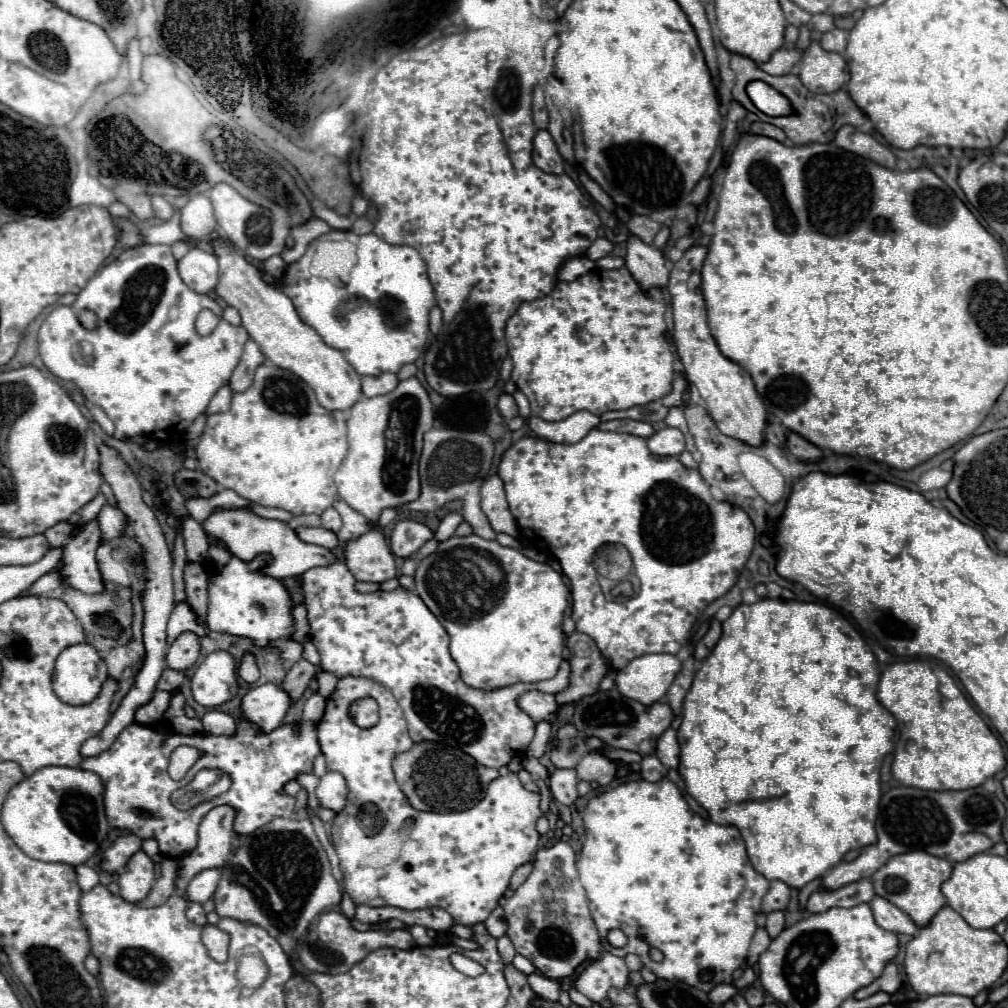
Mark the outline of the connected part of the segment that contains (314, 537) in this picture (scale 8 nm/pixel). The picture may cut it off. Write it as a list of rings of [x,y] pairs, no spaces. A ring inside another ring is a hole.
[[[296,528],[296,534],[302,542],[318,544],[318,546],[324,546],[324,548],[330,548],[330,550],[340,544],[336,534],[326,530],[326,528]]]

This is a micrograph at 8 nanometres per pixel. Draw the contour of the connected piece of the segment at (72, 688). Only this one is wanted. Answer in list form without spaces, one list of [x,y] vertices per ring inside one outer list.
[[[90,644],[70,646],[56,660],[54,692],[64,704],[90,704],[106,680],[106,664]]]

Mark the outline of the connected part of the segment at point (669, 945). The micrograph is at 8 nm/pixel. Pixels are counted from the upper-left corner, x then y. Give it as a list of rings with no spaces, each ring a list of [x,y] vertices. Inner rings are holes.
[[[670,778],[658,782],[636,780],[604,790],[588,800],[582,818],[586,842],[578,856],[578,872],[590,914],[600,932],[602,948],[622,958],[636,954],[658,978],[686,982],[702,988],[702,992],[710,992],[710,988],[718,984],[730,984],[734,970],[746,960],[756,932],[754,918],[770,886],[770,882],[752,868],[740,830],[736,826],[714,824],[692,812]],[[612,928],[620,928],[628,936],[626,948],[612,948],[608,944],[606,934]],[[650,948],[658,948],[664,960],[654,962],[648,954]],[[708,968],[714,970],[714,980],[700,982],[700,972]]]

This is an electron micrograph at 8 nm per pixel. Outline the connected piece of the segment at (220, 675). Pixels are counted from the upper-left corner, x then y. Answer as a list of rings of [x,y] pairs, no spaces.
[[[216,650],[198,666],[192,676],[194,700],[202,706],[216,708],[236,694],[236,662],[230,652]]]

